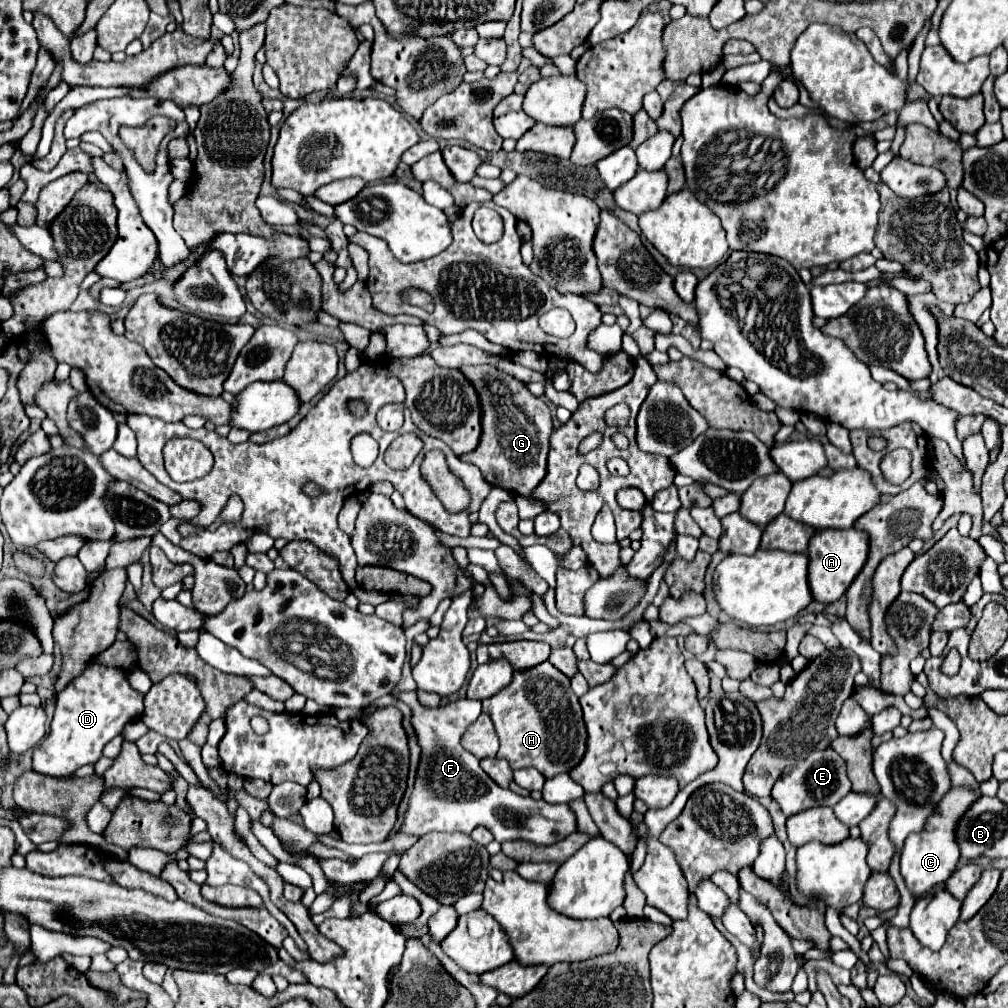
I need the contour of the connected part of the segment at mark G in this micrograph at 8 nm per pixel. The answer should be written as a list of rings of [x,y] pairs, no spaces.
[[[463,366],[459,370],[473,384],[481,406],[479,444],[473,452],[461,454],[459,458],[475,464],[491,486],[509,490],[515,496],[527,496],[531,488],[543,480],[545,472],[549,434],[553,428],[547,404],[541,398],[533,396],[523,382],[495,366]]]

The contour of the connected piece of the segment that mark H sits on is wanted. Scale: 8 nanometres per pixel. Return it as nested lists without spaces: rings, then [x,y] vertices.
[[[551,662],[537,664],[529,670],[517,670],[513,674],[513,682],[507,688],[491,696],[487,702],[483,700],[483,712],[491,716],[501,742],[497,756],[505,758],[513,770],[533,766],[545,778],[553,778],[555,774],[569,772],[583,758],[587,734],[585,734],[579,698],[571,692],[569,678],[563,672],[559,672]]]

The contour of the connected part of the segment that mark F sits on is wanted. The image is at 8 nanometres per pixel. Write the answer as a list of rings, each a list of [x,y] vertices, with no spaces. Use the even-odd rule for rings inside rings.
[[[405,692],[399,696],[405,704],[411,708],[411,724],[417,736],[417,744],[421,746],[421,760],[417,766],[417,778],[413,786],[413,794],[409,798],[401,830],[399,834],[411,834],[411,836],[423,836],[427,832],[463,832],[471,834],[473,828],[483,826],[487,828],[497,842],[513,842],[513,840],[527,840],[537,846],[551,846],[553,842],[563,840],[571,832],[575,832],[575,814],[569,810],[567,804],[547,804],[545,800],[533,800],[531,796],[519,796],[511,790],[501,788],[495,784],[479,766],[479,760],[471,752],[467,752],[461,746],[461,736],[469,728],[475,718],[481,714],[481,702],[479,700],[469,700],[469,698],[459,698],[455,702],[449,702],[447,706],[437,706],[437,708],[427,708],[419,704],[415,692]]]

